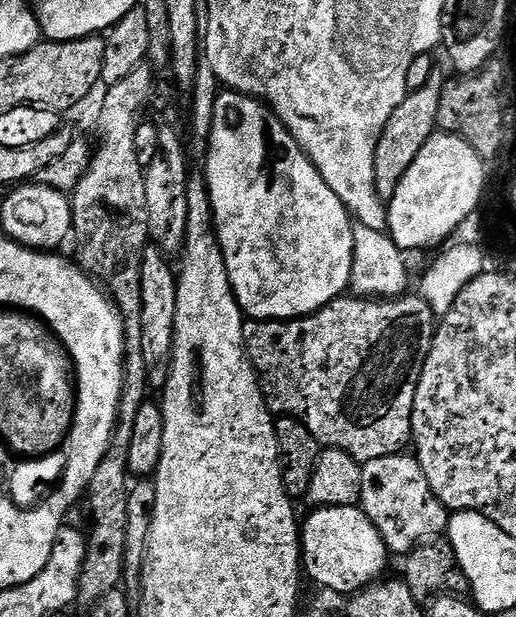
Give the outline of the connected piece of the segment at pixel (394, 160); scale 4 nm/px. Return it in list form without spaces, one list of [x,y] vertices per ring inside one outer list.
[[[440,69],[433,70],[430,81],[426,81],[426,85],[422,85],[422,89],[409,93],[402,101],[402,105],[398,105],[398,109],[394,109],[390,121],[386,121],[386,129],[382,129],[382,137],[378,141],[378,149],[374,153],[374,183],[380,199],[387,201],[394,197],[394,193],[398,193],[398,185],[402,185],[402,177],[406,177],[406,169],[410,169],[410,165],[414,165],[414,157],[418,157],[418,153],[422,153],[422,145],[426,145],[426,141],[430,141],[430,137],[437,134],[438,104],[442,101],[442,89],[445,82],[446,75],[443,75]]]

